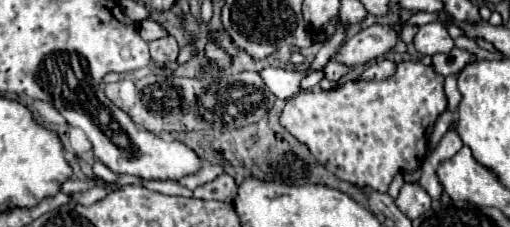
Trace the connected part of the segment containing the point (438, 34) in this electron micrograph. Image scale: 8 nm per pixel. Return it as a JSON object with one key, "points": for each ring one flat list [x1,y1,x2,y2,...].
{"points":[[432,22,418,28,418,34,414,36,414,46,420,54,434,56,438,52,450,52,454,48,454,42,444,24]]}

